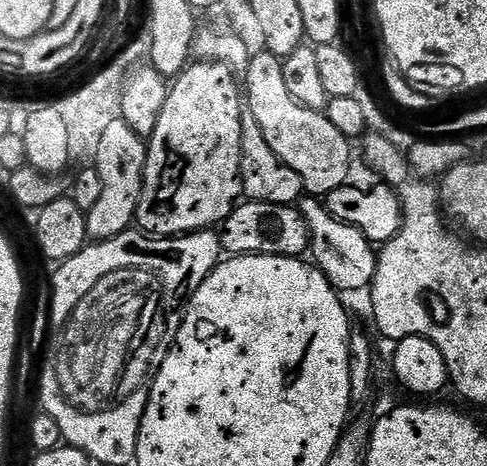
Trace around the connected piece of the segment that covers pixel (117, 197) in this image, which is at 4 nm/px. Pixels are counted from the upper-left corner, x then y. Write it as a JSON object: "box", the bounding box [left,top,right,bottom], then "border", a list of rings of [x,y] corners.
{"box":[86,119,147,241],"border":[[[122,119],[111,122],[108,130],[104,130],[96,157],[96,167],[104,191],[100,193],[96,206],[92,206],[92,210],[86,213],[86,234],[91,241],[116,238],[135,223],[138,199],[142,193],[142,175],[146,169],[147,147],[147,141]]]}

